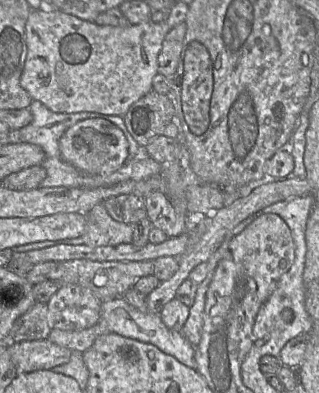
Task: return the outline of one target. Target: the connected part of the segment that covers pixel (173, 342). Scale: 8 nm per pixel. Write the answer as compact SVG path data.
M123 297L102 303L101 316L107 333L115 333L124 337L132 338L141 342L150 343L162 352L173 356L182 364L196 369L194 359L195 347L186 339L182 331L169 329L162 321L160 314L141 312L129 305Z

